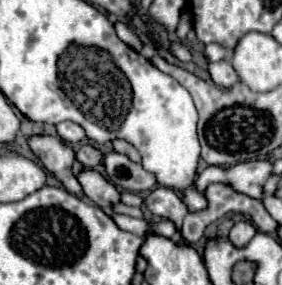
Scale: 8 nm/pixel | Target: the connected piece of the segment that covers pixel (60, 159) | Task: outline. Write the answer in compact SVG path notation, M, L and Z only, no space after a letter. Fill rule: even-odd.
M42 133L30 135L28 145L40 157L44 167L50 169L66 185L66 191L82 195L82 187L78 187L78 181L72 173L72 163L76 159L72 147L68 147L58 135L42 135Z

